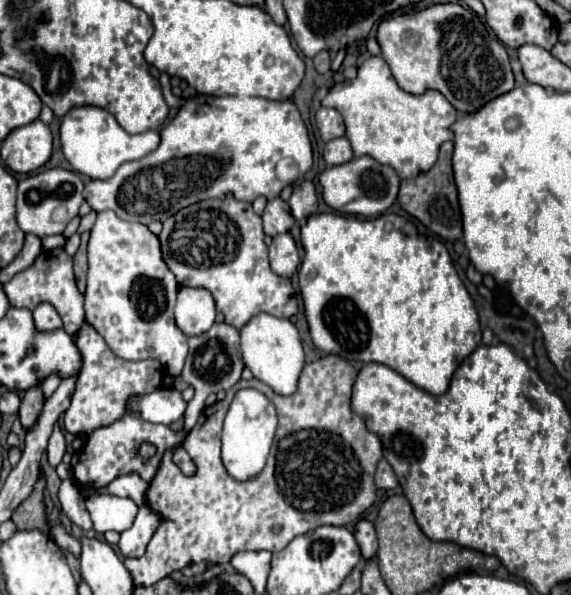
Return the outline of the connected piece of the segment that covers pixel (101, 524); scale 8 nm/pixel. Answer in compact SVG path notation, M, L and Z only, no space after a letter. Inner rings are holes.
M91 494L85 498L85 506L91 514L93 528L99 534L109 530L123 532L133 526L137 516L137 504L131 498L119 498L111 494Z

